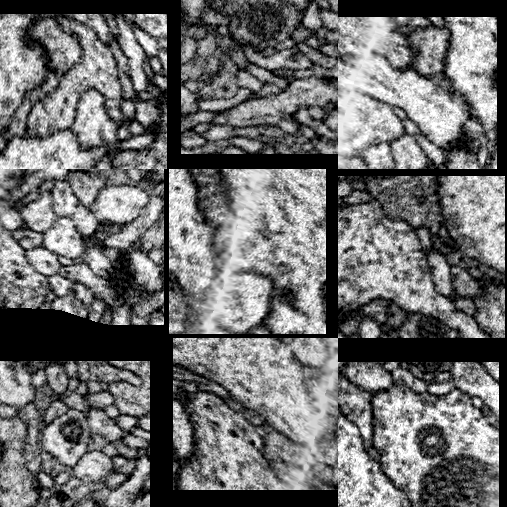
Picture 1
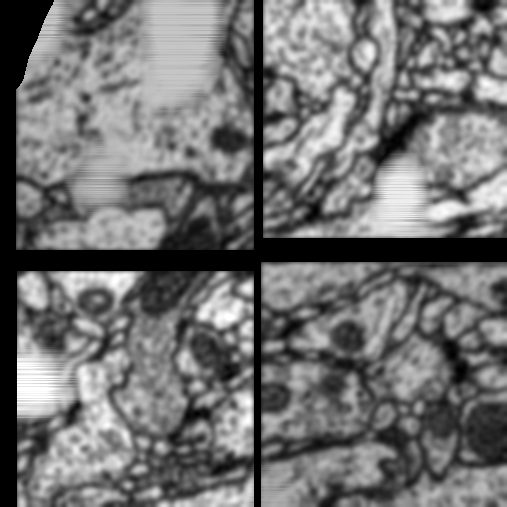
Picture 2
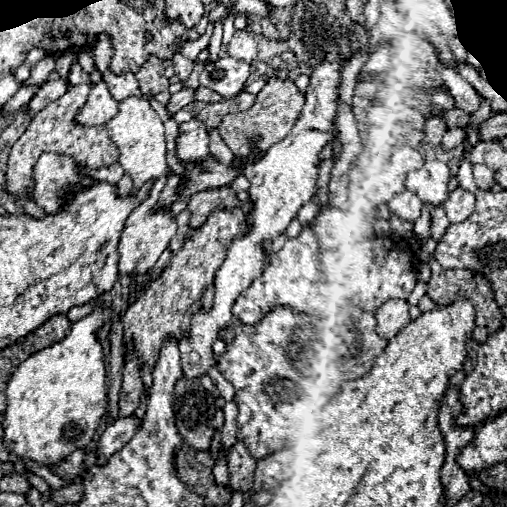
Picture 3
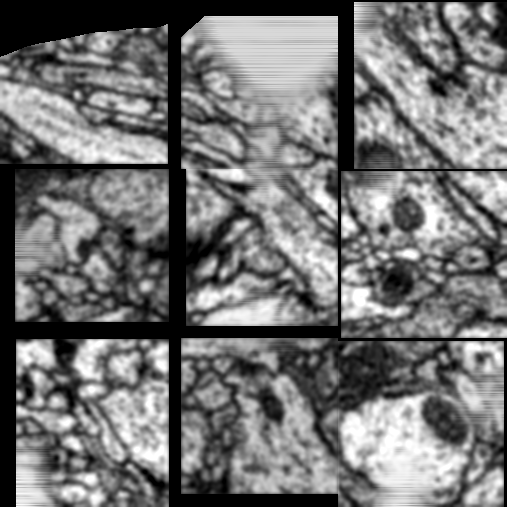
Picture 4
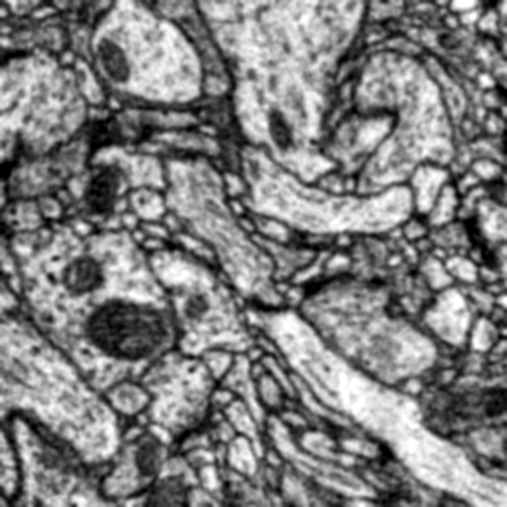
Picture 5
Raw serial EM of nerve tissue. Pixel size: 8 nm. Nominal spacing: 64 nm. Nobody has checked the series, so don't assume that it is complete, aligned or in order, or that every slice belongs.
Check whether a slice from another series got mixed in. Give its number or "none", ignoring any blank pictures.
none

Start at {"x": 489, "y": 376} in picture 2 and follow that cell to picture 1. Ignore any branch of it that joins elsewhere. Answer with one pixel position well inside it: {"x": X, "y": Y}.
{"x": 46, "y": 261}

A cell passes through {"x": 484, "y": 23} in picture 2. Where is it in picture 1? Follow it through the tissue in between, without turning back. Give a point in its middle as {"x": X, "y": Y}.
{"x": 95, "y": 467}

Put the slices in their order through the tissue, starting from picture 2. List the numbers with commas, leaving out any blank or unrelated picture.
2, 4, 5, 3, 1

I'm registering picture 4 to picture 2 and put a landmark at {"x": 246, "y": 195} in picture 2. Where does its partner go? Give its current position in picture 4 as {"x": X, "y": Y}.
{"x": 289, "y": 359}

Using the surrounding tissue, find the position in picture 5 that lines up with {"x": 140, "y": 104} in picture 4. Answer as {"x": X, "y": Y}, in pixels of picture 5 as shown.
{"x": 320, "y": 445}

